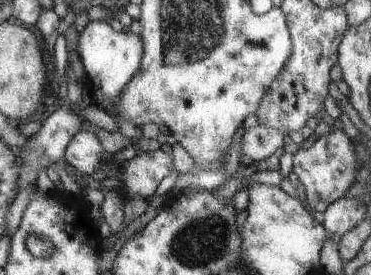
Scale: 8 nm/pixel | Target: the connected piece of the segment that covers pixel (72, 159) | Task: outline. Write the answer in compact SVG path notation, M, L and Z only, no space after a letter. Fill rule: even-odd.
M81 130L75 133L65 148L63 160L83 175L93 175L99 170L99 162L103 162L103 148L95 133Z

